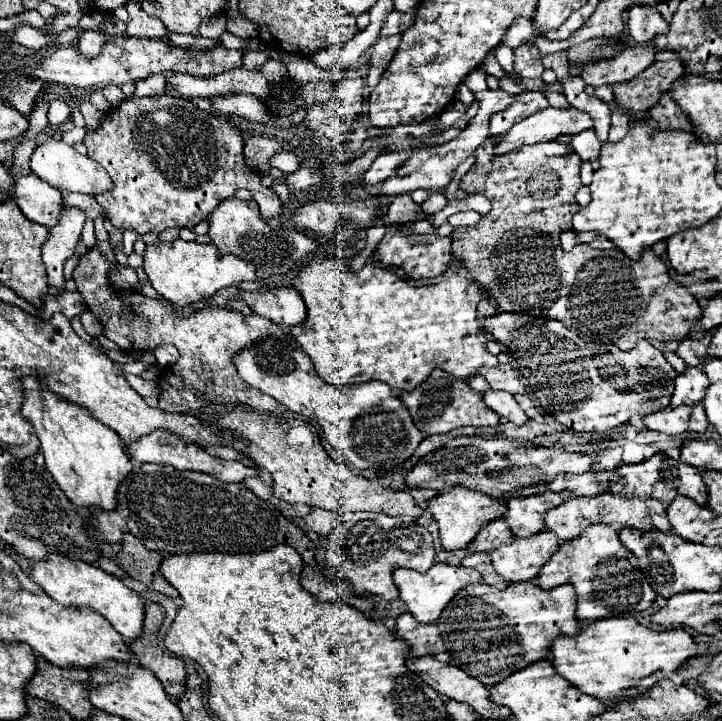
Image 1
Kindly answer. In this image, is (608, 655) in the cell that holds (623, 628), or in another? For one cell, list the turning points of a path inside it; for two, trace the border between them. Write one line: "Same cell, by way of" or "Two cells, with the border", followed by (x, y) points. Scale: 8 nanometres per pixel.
Same cell, by way of (609, 641)

